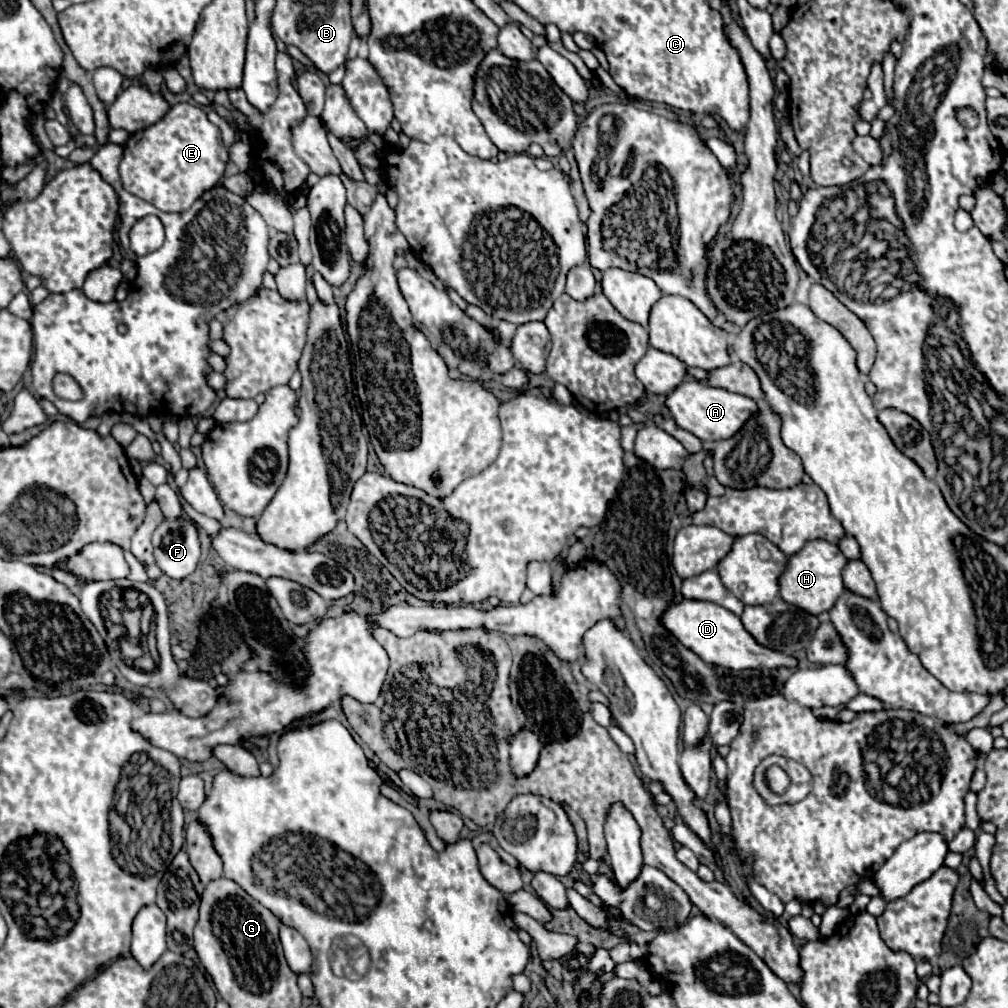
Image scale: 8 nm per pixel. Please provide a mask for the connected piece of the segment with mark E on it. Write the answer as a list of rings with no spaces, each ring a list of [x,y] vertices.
[[[176,104],[148,130],[132,134],[124,146],[120,176],[124,188],[154,204],[162,212],[188,210],[210,186],[224,176],[220,152],[220,128],[212,124],[206,112],[194,104]]]

